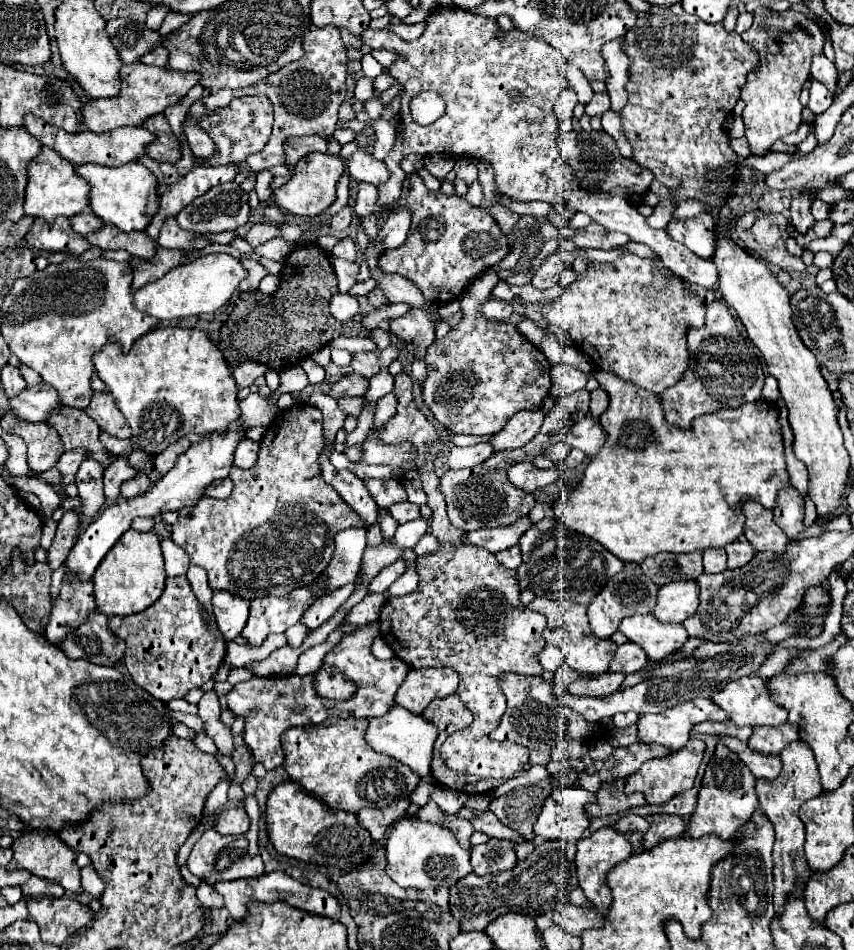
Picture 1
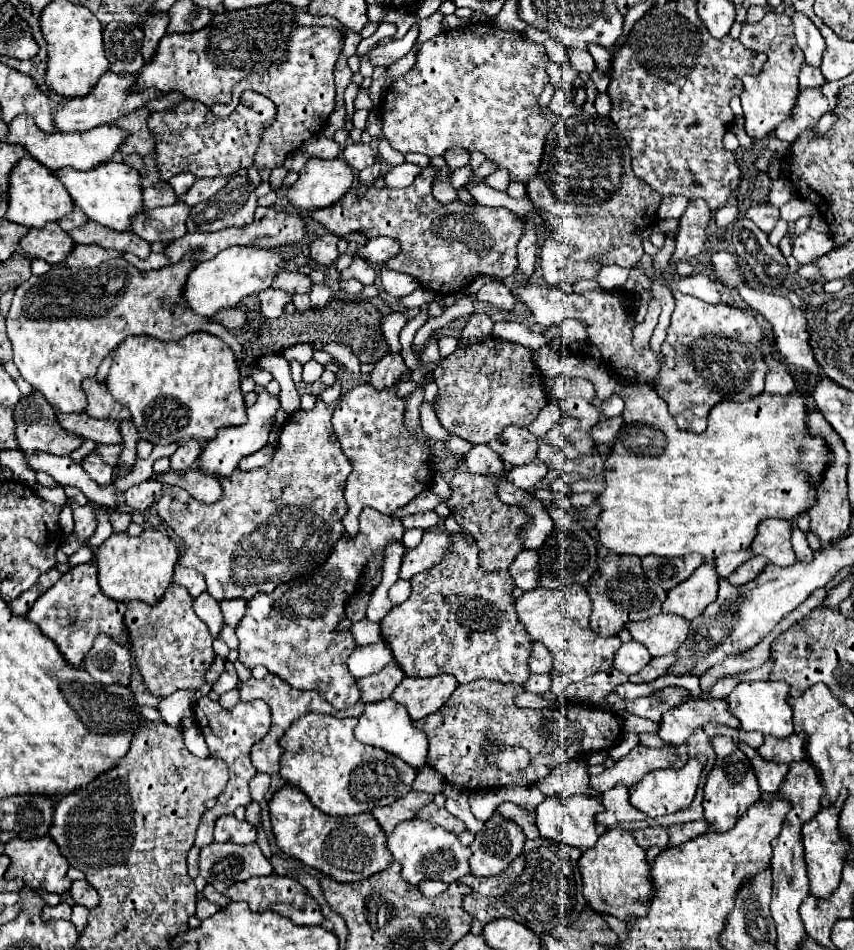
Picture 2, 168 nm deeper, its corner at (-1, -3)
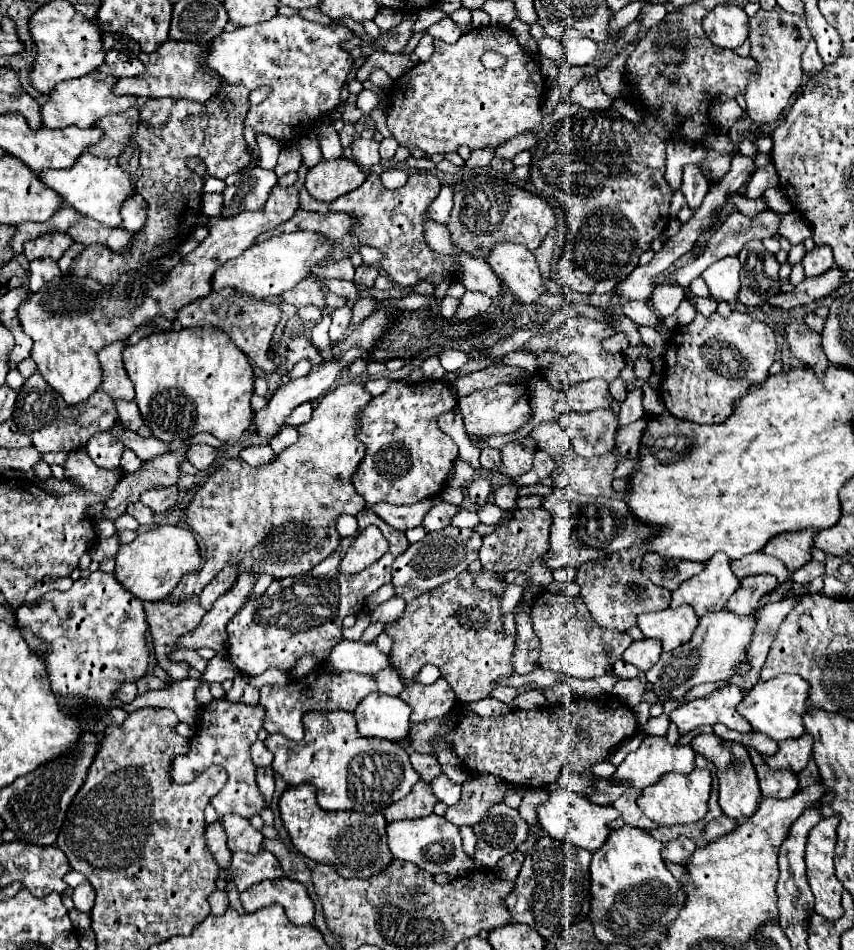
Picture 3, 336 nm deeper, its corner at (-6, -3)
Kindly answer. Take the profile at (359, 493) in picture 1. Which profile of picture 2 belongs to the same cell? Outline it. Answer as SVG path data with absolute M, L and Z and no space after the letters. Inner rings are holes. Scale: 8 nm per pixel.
M364 509L360 513L360 533L354 539L342 537L342 541L338 541L332 555L320 569L316 569L306 577L278 585L278 589L274 589L270 595L258 595L248 601L246 615L236 627L236 637L240 641L238 661L248 669L254 669L256 665L264 665L270 673L286 679L296 689L318 691L326 701L330 701L330 705L334 705L334 709L354 707L360 701L360 687L358 687L358 679L350 677L350 671L346 669L346 657L350 657L350 653L356 649L356 643L350 631L336 633L336 623L344 619L344 605L356 593L358 589L356 581L360 579L370 555L382 553L386 543L390 541L400 541L402 533L404 527L398 519L376 513L374 509Z

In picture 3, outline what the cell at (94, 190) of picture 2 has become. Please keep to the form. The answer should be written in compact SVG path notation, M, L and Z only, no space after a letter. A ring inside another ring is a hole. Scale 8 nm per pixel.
M91 153L79 155L79 159L75 161L75 165L71 169L41 171L41 173L37 173L37 177L49 189L53 189L69 207L73 207L81 215L91 217L103 225L109 225L109 227L121 225L119 209L121 209L123 201L135 191L127 171L123 171L113 159L101 159L101 157L91 155Z

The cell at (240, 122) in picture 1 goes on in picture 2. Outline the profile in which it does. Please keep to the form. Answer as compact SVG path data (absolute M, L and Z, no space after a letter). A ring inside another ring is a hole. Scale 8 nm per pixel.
M244 91L240 105L228 117L216 117L200 101L182 101L174 111L152 113L150 129L156 135L156 163L162 181L172 175L190 171L196 177L218 177L238 169L252 167L258 141L262 141L262 129L274 123L276 105L254 91Z

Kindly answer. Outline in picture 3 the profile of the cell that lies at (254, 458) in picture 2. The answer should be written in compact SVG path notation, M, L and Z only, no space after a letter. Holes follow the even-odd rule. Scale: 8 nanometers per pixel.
M251 445L251 447L245 447L241 449L239 457L249 463L251 467L259 467L259 465L265 465L265 463L271 463L275 453L269 445Z

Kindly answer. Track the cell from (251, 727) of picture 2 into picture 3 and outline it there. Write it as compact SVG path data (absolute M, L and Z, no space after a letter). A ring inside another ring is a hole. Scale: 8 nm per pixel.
M217 699L205 709L201 709L201 717L197 723L195 737L189 739L189 751L181 757L175 757L171 763L171 781L177 785L185 785L187 781L195 779L199 773L203 773L211 765L219 765L229 773L229 781L223 785L223 789L211 799L211 805L215 807L217 815L223 817L227 813L237 813L245 819L251 819L253 815L261 813L265 807L265 799L259 793L259 787L255 783L255 765L251 761L251 745L257 741L257 733L263 727L263 707L261 705L243 705L243 703L229 703L227 699Z

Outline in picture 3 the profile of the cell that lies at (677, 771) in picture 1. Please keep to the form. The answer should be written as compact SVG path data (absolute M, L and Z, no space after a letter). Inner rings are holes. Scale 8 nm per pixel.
M695 769L691 775L667 773L655 785L643 789L641 799L637 801L643 813L653 819L661 827L687 825L701 821L709 811L709 795L711 795L711 775L707 769Z

